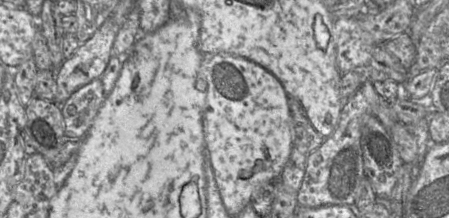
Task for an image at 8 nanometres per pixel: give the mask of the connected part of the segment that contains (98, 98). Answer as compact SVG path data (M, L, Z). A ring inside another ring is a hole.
M101 79L76 90L60 105L66 139L86 136L106 99Z

